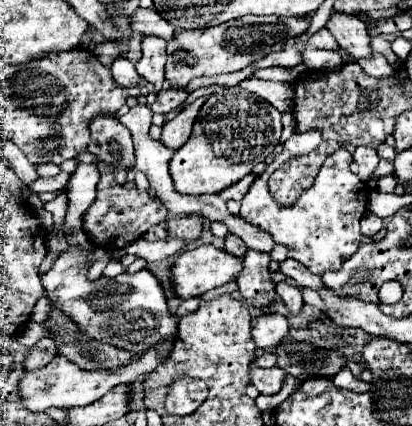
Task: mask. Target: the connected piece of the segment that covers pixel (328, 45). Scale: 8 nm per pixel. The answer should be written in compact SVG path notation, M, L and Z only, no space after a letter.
M321 29L309 38L309 43L320 49L337 49L339 51L339 45L335 41L335 37L331 37L329 31Z

